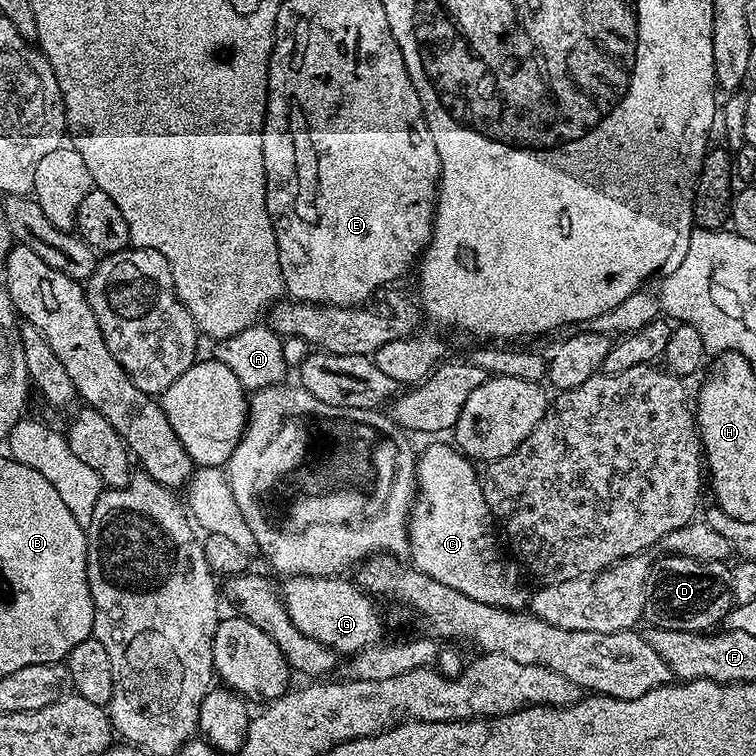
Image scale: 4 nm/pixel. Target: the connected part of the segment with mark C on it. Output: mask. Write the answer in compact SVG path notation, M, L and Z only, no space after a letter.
M432 444L428 449L424 448L416 461L418 499L413 504L408 518L411 563L419 572L441 580L446 586L466 594L466 598L474 598L474 602L486 602L495 608L523 609L529 603L530 592L529 589L524 589L524 584L520 581L521 565L515 559L509 558L506 552L504 557L504 552L496 541L498 528L491 510L486 506L484 486L478 475L477 465L459 448L448 444Z

